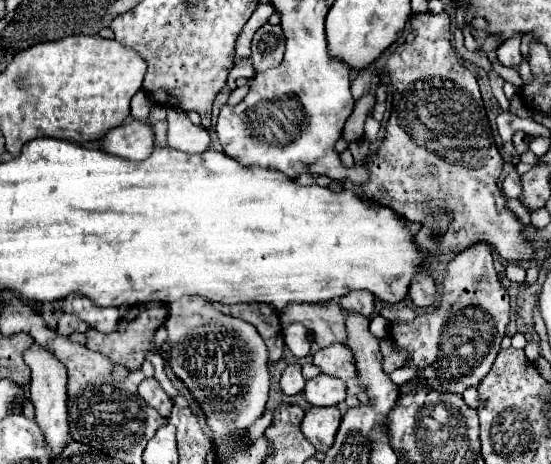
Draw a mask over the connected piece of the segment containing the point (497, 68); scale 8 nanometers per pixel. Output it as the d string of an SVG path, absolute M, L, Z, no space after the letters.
M498 61L492 63L493 70L499 74L500 77L506 82L512 83L516 87L517 93L521 93L520 86L523 85L523 80L521 79L517 71L507 68Z

